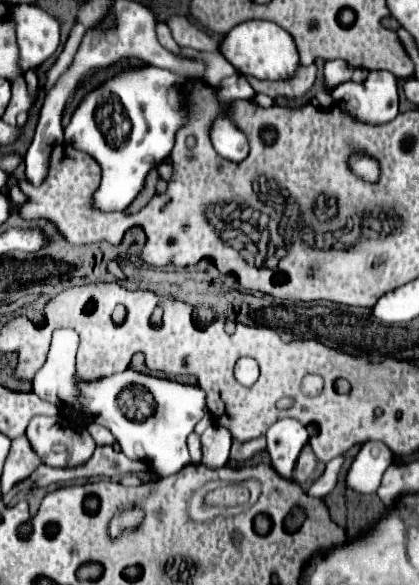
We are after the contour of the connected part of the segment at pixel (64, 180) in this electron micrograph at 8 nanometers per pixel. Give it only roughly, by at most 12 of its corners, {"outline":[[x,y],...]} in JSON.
{"outline":[[54,147],[42,187],[20,189],[24,221],[50,219],[74,245],[98,243],[90,197],[100,169]]}

